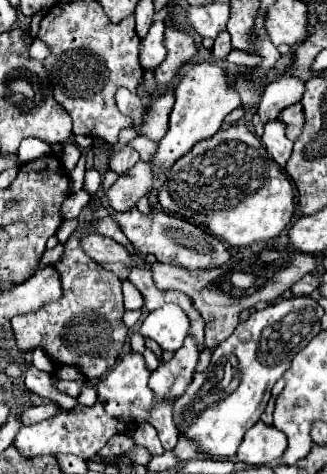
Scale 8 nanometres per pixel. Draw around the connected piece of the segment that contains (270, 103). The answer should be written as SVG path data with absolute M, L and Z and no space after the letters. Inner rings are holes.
M282 73L278 79L268 83L264 97L258 105L258 113L260 113L262 123L266 119L276 119L284 107L298 103L302 99L304 89L306 89L304 81L296 75L290 75L290 73Z

